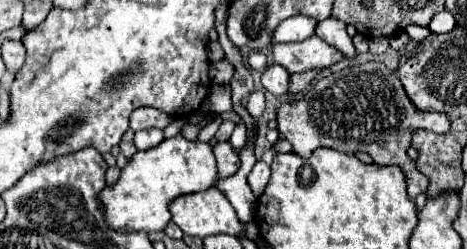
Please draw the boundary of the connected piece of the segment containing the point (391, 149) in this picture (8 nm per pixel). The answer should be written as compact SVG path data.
M380 61L334 71L324 79L318 79L302 99L284 103L278 109L278 131L292 143L294 153L308 159L310 153L320 147L350 155L364 151L372 157L374 165L396 165L402 169L410 199L416 199L428 187L426 177L406 155L412 135L418 129L446 133L448 117L442 113L420 111L406 95L398 75Z

